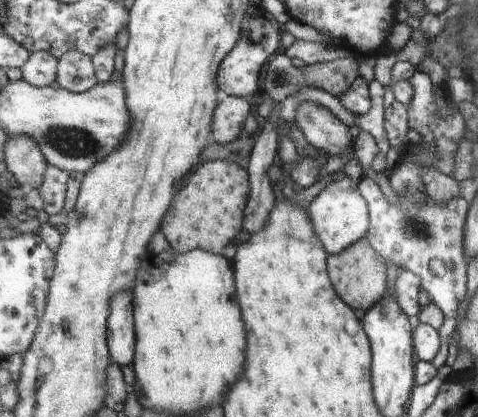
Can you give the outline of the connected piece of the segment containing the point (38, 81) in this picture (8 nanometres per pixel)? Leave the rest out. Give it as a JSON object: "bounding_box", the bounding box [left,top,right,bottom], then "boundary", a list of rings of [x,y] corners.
{"bounding_box":[22,51,59,87],"boundary":[[[39,51],[31,55],[30,61],[22,68],[23,77],[38,87],[52,85],[59,76],[59,59],[50,52]]]}

